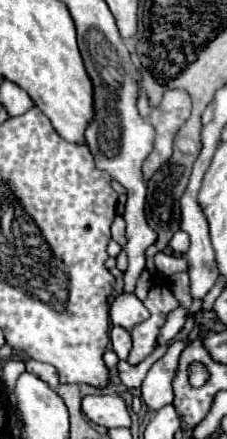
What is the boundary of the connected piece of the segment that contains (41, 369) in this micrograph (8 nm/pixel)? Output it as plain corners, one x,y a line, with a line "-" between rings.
28,360
26,362
26,370
32,372
32,374
38,374
42,380
48,382
50,388
58,388
58,374
56,374
56,368
50,366
50,364
44,364
44,362
36,362
36,360

